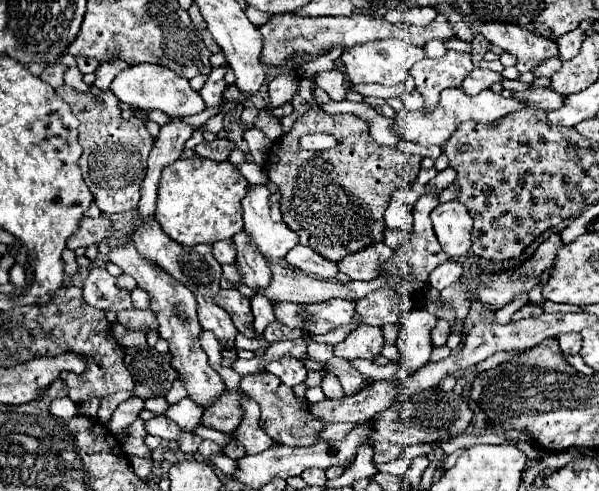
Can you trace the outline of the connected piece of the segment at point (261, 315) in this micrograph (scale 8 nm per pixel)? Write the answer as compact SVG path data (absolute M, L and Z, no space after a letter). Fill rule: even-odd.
M255 294L251 298L251 310L253 310L253 316L255 316L255 330L257 334L261 334L265 330L265 326L269 322L273 322L273 302L269 302L269 298L263 298L261 294Z

